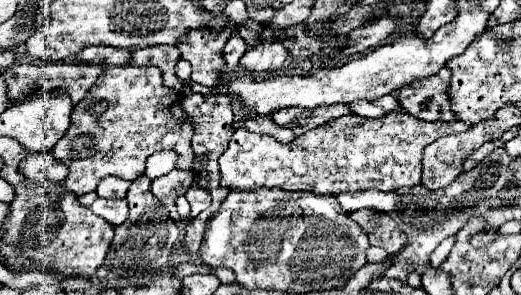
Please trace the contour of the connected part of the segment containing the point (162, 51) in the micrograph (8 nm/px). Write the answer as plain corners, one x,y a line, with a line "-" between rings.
152,46
152,48
138,48
132,50
132,60
128,64
132,66
156,66
162,70
164,86
172,88
172,92
180,92
182,80
176,78
174,66
180,60
180,52
176,46

